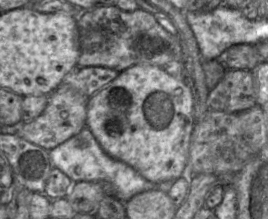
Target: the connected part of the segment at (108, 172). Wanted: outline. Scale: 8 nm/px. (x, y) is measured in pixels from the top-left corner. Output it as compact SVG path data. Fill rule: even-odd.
M87 127L48 152L52 166L65 173L73 182L105 182L113 189L113 196L123 203L148 190L160 190L167 193L174 182L153 183L145 179L128 164L104 152Z

